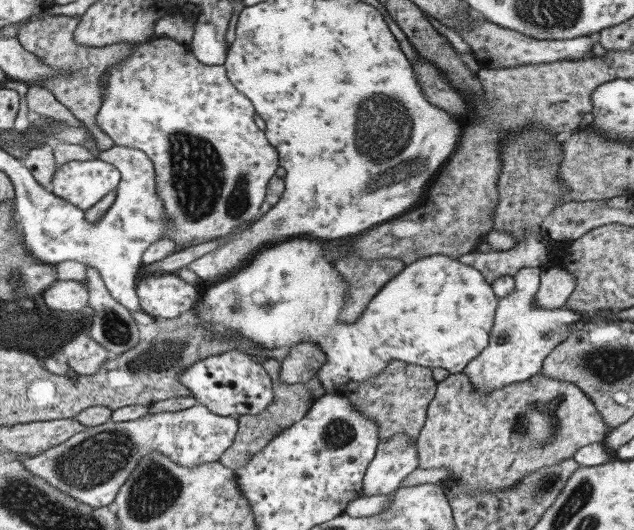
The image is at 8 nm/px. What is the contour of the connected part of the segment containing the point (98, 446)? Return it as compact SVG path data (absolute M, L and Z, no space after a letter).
M196 404L190 408L176 412L142 415L136 420L126 422L106 421L98 426L87 427L79 434L71 436L66 442L40 452L38 456L18 460L31 472L31 475L46 481L51 487L61 490L75 501L87 504L92 508L107 506L113 501L118 489L131 475L135 467L134 461L150 454L159 452L180 466L192 468L206 462L216 462L222 453L232 444L237 431L237 419L231 416L212 414L204 405Z

